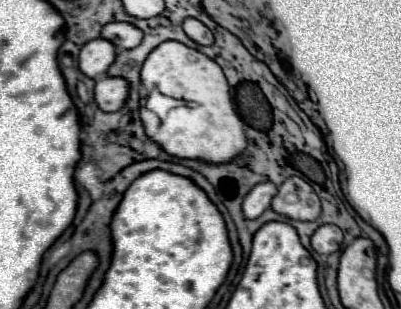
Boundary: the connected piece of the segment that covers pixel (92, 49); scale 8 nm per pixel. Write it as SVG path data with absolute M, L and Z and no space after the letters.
M94 39L88 41L82 49L80 49L80 59L78 59L78 69L90 77L96 79L100 75L104 75L108 71L108 67L114 63L116 59L116 47L106 41L106 39Z

